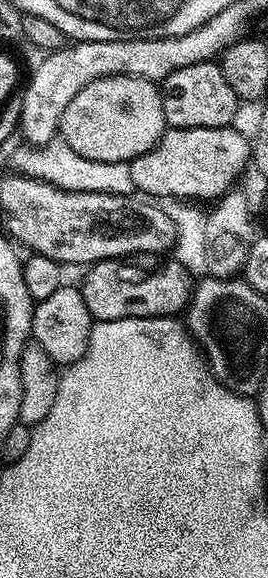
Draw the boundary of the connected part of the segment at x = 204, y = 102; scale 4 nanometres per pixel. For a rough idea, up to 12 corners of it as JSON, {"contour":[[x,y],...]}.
{"contour":[[219,62],[162,80],[169,128],[231,127],[238,100]]}

